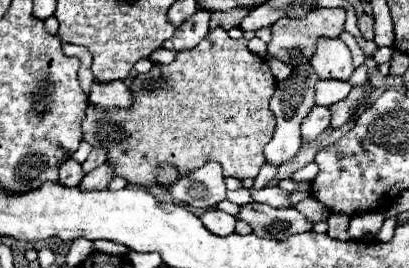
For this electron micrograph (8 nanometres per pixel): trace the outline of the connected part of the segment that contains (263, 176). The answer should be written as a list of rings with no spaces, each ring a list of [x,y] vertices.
[[[265,162],[265,164],[261,166],[259,176],[255,178],[255,188],[263,188],[269,180],[273,180],[275,174],[277,174],[277,170],[279,170],[279,164],[269,164],[269,162]]]

